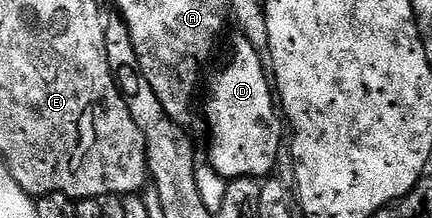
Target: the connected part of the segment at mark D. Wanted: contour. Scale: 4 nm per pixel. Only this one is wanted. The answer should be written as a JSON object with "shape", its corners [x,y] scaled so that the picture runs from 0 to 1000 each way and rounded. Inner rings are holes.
{"shape":[[[565,170],[549,179],[535,234],[535,275],[500,353],[498,422],[479,472],[479,564],[488,578],[484,743],[523,830],[558,812],[606,826],[639,780],[644,656],[660,619],[660,583],[606,261],[576,183]]]}

